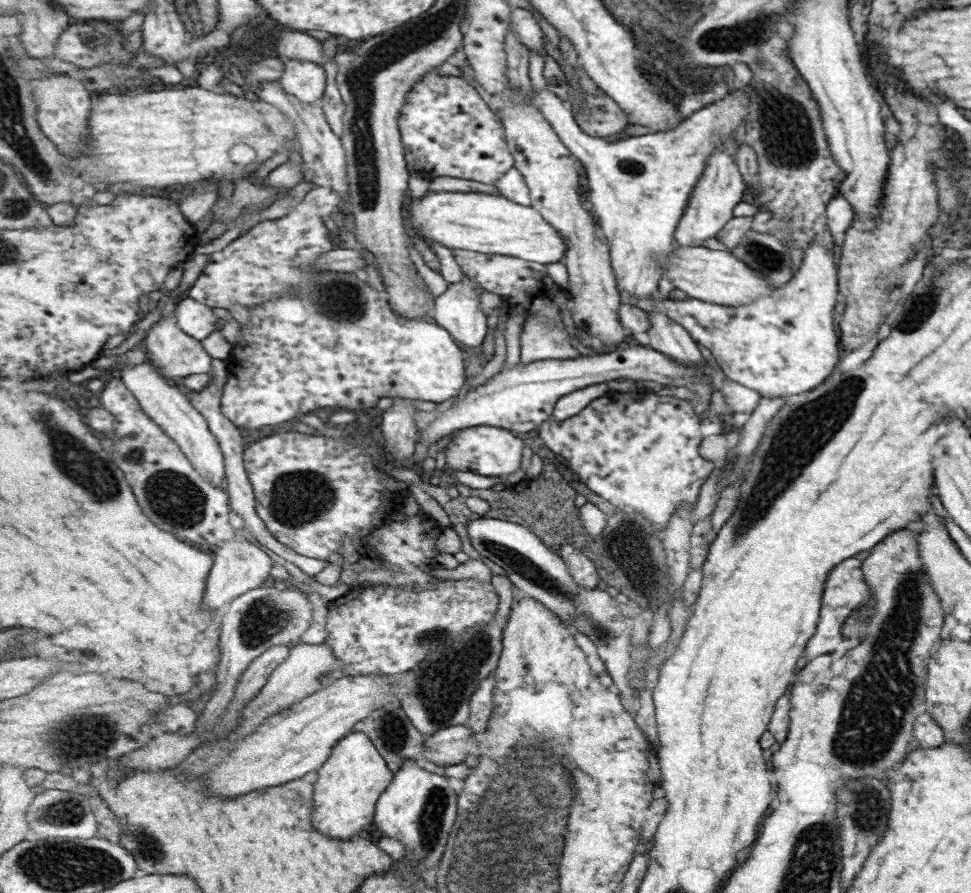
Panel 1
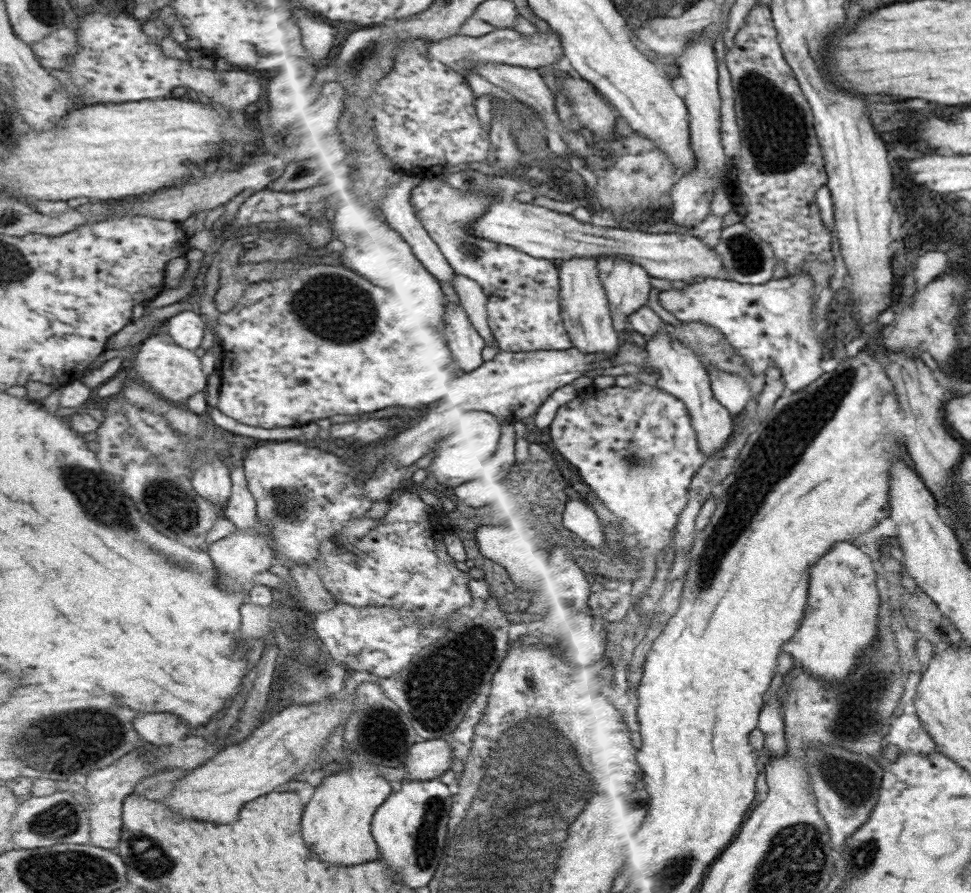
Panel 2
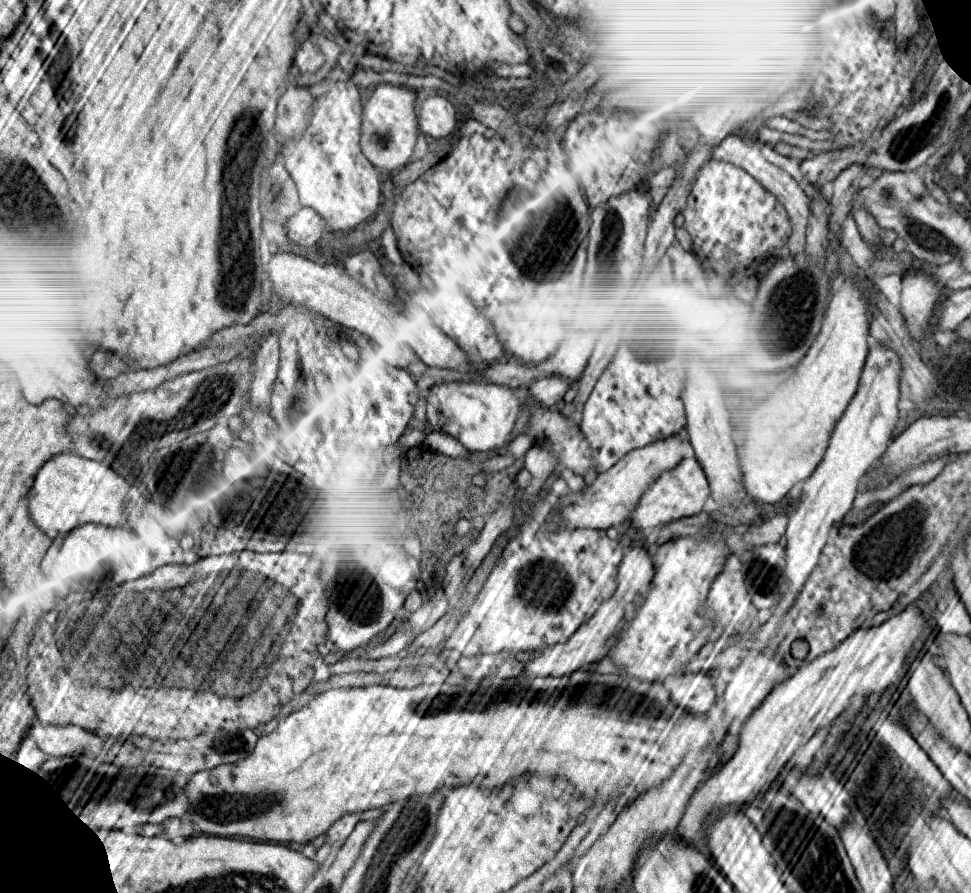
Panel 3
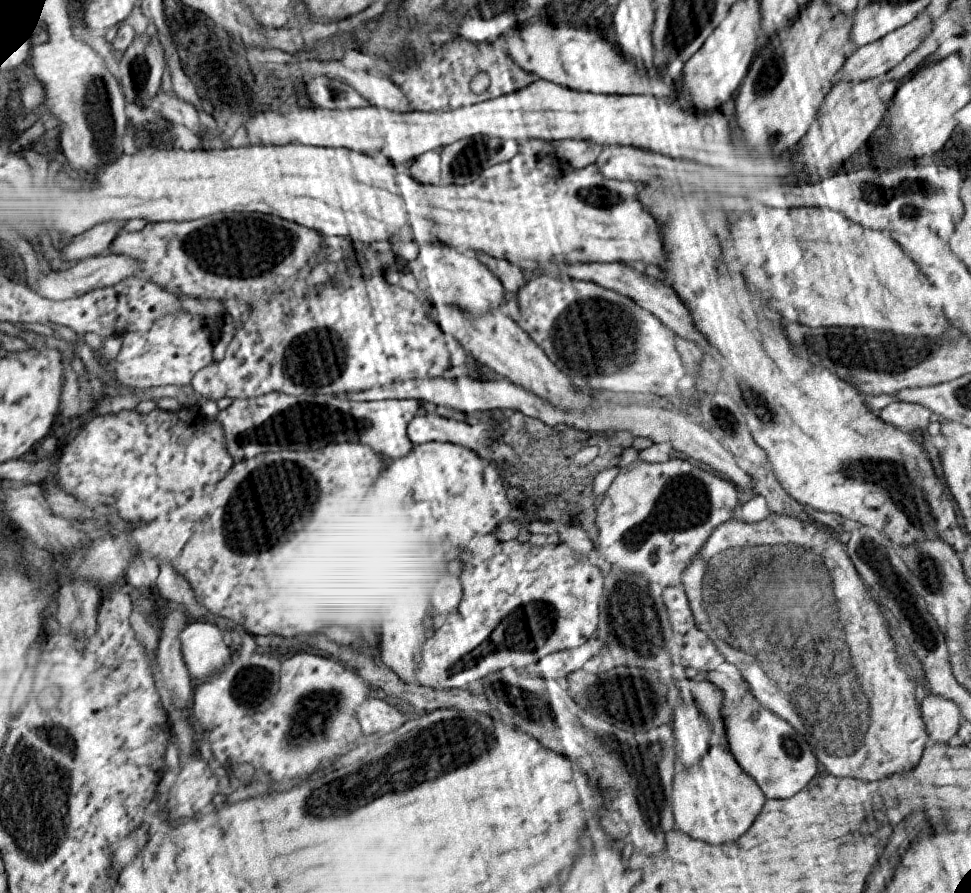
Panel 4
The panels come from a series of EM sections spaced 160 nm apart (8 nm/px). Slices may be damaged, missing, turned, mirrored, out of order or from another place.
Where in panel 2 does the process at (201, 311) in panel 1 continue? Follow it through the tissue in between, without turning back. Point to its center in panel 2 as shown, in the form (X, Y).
(188, 329)

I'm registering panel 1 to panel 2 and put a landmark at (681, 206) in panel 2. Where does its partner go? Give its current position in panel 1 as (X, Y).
(684, 213)

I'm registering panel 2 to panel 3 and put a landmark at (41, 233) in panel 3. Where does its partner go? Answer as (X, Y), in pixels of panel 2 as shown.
(88, 735)

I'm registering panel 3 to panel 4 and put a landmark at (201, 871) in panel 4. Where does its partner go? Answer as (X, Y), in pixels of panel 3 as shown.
(232, 5)

